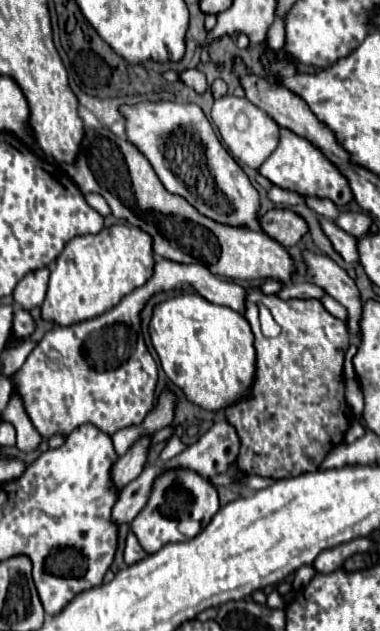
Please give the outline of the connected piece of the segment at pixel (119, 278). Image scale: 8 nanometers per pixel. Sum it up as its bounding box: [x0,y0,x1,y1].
[41,224,153,326]

